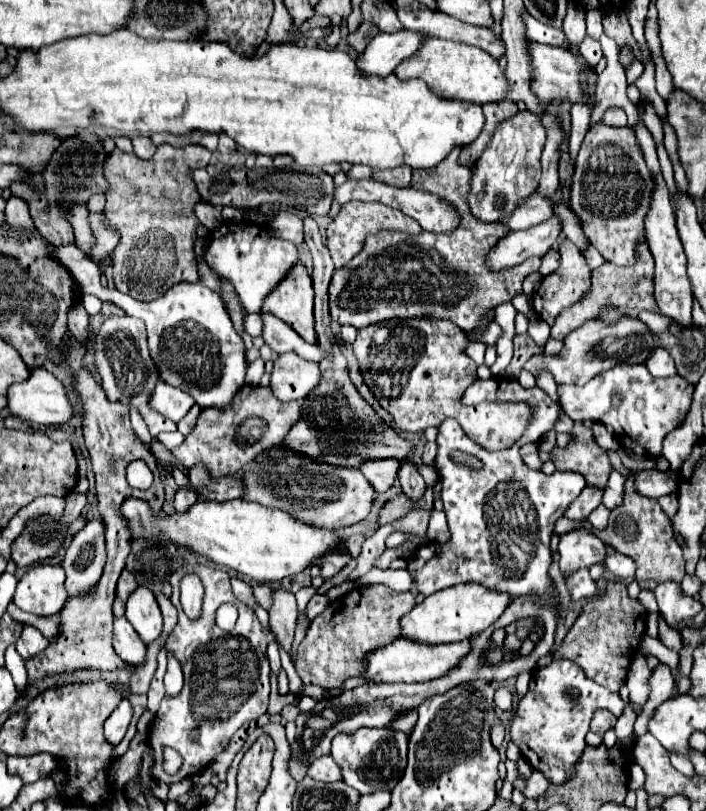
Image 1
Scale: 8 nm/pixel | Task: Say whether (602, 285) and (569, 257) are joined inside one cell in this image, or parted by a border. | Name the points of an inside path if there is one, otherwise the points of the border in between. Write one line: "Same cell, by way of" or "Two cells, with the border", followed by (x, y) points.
Two cells, with the border (551, 326), (562, 314), (562, 311), (573, 307), (589, 294), (592, 288), (592, 271)

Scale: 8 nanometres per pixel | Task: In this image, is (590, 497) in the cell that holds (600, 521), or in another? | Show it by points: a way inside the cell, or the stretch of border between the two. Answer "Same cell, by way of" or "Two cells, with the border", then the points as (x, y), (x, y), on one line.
Two cells, with the border (587, 520), (587, 518), (594, 512), (594, 509), (597, 509), (602, 504)

